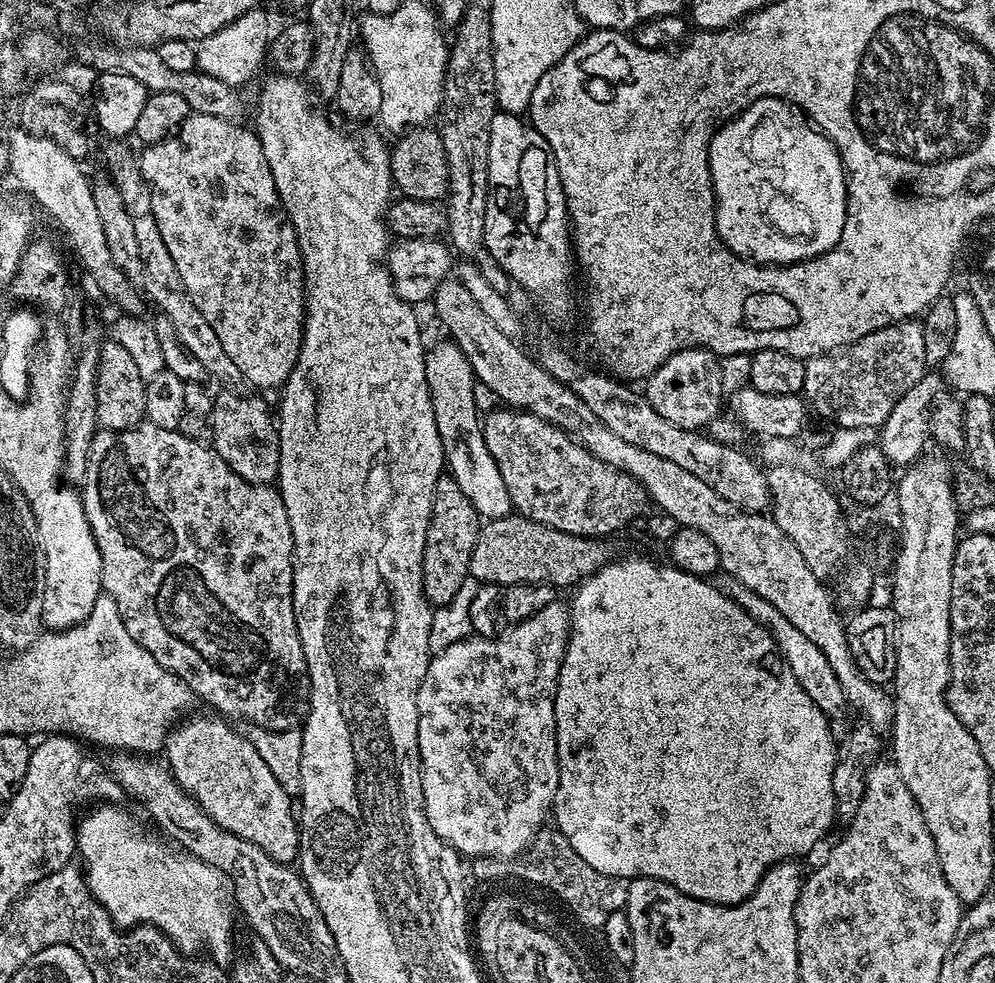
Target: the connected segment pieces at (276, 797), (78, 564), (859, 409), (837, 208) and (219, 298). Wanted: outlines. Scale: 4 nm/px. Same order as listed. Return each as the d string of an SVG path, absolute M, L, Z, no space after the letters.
M212 716L185 719L168 733L162 752L168 755L166 763L172 771L172 777L196 799L206 815L222 826L222 830L238 838L246 838L246 842L254 842L254 846L258 846L270 859L285 866L291 865L300 855L300 829L293 797L288 796L286 790L282 790L278 778L270 774L270 766L262 762L262 754L258 754L251 739L247 735L239 736L227 719Z
M36 476L36 480L40 480L42 483L36 484L36 493L27 494L27 497L34 510L34 518L38 522L38 534L48 563L42 618L45 629L63 630L72 628L75 624L81 624L90 614L90 610L94 610L94 602L102 594L102 558L98 546L94 542L90 522L84 513L81 493L75 487L61 482L62 476Z
M913 318L883 327L882 330L864 335L858 342L836 348L826 354L812 356L805 361L804 369L806 375L802 394L813 411L815 409L824 419L834 422L833 425L839 428L854 429L857 426L870 426L877 429L889 417L898 399L927 373L922 322Z
M773 96L758 99L717 129L708 147L715 191L716 233L736 256L761 266L783 266L831 250L842 238L848 209L848 176L832 139L813 126L799 108Z
M192 112L186 118L186 122L182 122L182 126L176 131L175 136L171 136L169 140L163 140L157 144L145 147L139 153L140 172L144 176L146 183L152 187L152 205L154 206L154 214L158 218L158 231L162 234L162 238L166 242L166 247L170 249L170 258L174 258L174 266L178 266L178 278L182 278L182 286L186 286L186 294L190 294L190 298L194 302L194 306L198 306L198 310L202 310L202 318L206 318L206 322L210 322L210 327L214 329L214 334L218 334L218 338L222 342L222 347L225 348L226 354L230 354L230 362L234 362L234 366L238 366L241 377L246 381L249 380L253 384L253 389L264 390L260 388L276 388L279 389L288 380L288 375L294 370L294 366L298 362L298 354L300 347L304 341L304 309L306 307L306 293L304 291L304 263L302 262L302 254L298 246L298 238L296 231L292 225L292 220L286 214L286 210L280 201L278 190L274 186L274 174L270 174L270 162L266 162L266 154L262 154L262 146L260 140L251 127L243 128L240 122L229 122L223 116L211 116L210 114L198 114Z

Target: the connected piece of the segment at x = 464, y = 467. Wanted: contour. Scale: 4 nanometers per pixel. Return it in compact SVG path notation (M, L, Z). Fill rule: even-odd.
M443 339L425 351L424 365L430 402L434 406L434 422L438 422L438 438L442 438L447 471L454 482L458 482L458 490L470 498L474 510L485 521L511 516L514 509L510 490L506 490L506 482L502 482L502 474L498 474L498 462L494 462L494 454L486 450L482 414L476 410L476 375L455 340Z

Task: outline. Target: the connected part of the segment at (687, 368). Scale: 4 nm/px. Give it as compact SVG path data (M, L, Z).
M683 348L670 354L670 358L666 358L666 362L662 362L662 366L647 377L647 384L646 395L650 406L654 406L662 418L686 430L704 430L715 416L721 415L720 403L726 400L720 360L707 348Z

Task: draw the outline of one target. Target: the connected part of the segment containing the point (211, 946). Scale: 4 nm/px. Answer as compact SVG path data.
M112 802L97 803L91 809L93 812L81 820L79 817L76 824L76 850L79 859L84 859L82 871L92 897L99 900L117 928L127 930L150 924L163 932L179 952L196 954L199 948L205 948L217 965L227 965L233 959L232 927L236 924L232 917L234 897L228 877L192 853L165 842L159 835L151 836L126 809L120 807L124 806Z

